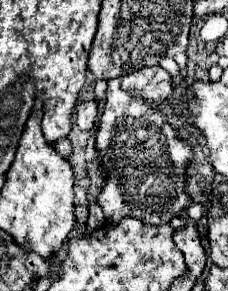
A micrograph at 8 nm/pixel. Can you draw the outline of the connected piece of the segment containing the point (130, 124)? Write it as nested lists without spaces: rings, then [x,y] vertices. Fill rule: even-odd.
[[[160,66],[136,68],[136,72],[124,72],[124,76],[108,82],[96,144],[104,168],[108,170],[98,204],[112,224],[126,216],[134,216],[146,224],[162,226],[190,206],[190,196],[184,192],[184,170],[192,156],[192,148],[178,138],[176,130],[164,120],[160,110],[154,108],[154,104],[170,96],[172,90],[172,78]],[[140,102],[142,106],[136,106]]]

